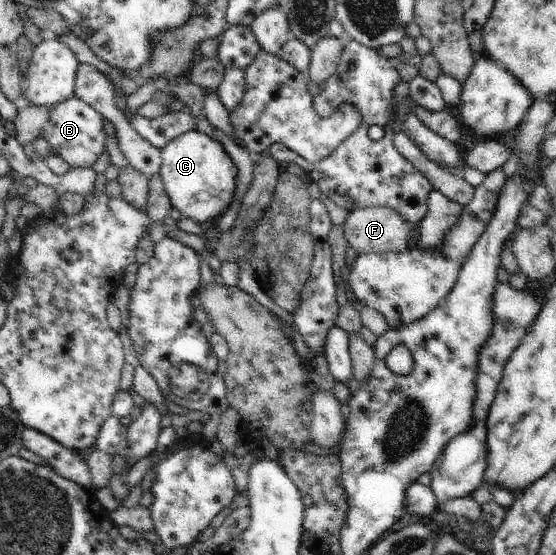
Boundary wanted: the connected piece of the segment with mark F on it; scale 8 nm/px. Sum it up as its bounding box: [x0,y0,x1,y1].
[345,207,413,255]

